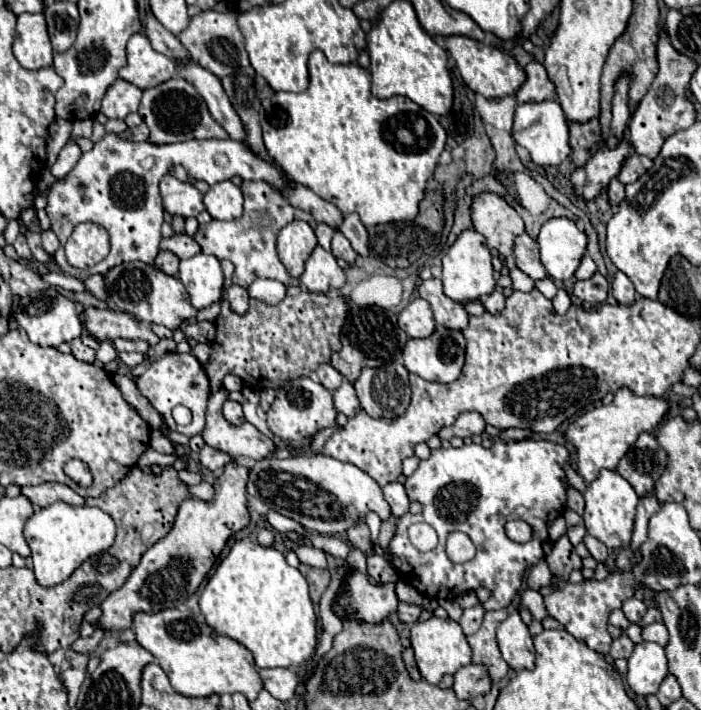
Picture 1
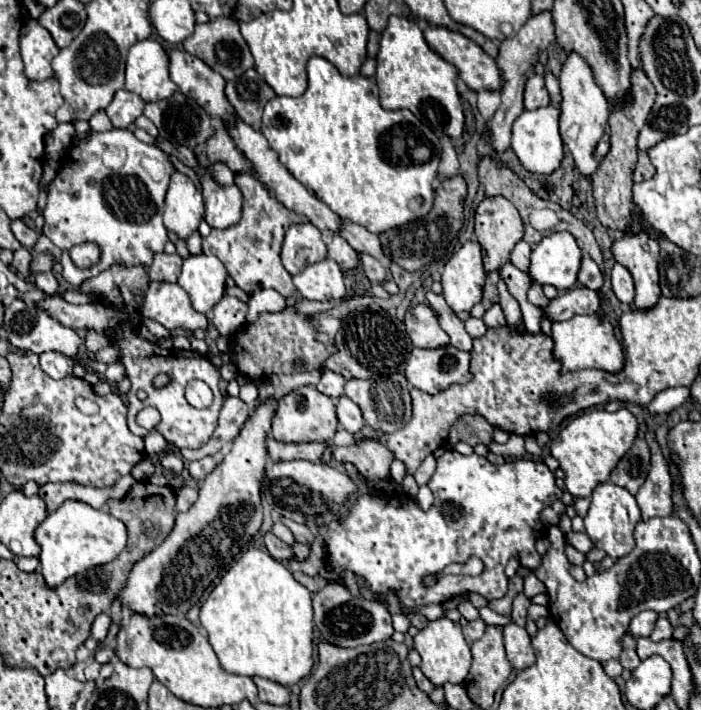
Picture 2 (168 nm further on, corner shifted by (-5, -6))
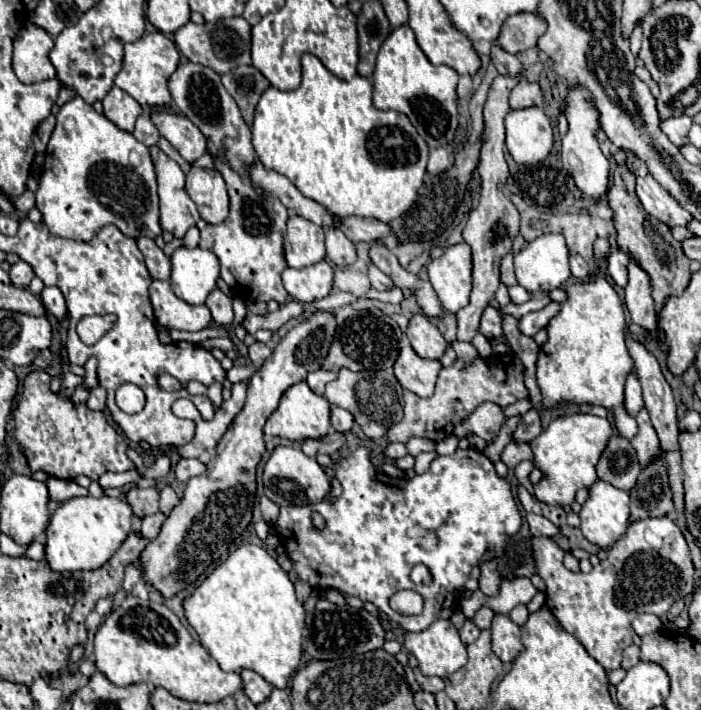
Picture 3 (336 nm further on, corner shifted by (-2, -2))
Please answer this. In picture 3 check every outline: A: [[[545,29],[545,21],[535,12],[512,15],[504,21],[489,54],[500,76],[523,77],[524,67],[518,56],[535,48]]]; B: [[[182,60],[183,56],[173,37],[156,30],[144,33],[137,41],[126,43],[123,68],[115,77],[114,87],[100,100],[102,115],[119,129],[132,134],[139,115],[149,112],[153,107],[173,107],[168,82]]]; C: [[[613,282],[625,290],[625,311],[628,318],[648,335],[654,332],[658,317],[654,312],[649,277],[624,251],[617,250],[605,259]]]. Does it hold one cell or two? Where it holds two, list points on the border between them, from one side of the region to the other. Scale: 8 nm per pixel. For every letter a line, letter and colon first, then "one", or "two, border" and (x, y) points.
A: two, border (493, 43), (496, 43), (507, 52), (518, 55)
B: two, border (114, 86), (124, 90), (146, 111)
C: two, border (630, 258), (627, 266), (627, 282), (623, 287)

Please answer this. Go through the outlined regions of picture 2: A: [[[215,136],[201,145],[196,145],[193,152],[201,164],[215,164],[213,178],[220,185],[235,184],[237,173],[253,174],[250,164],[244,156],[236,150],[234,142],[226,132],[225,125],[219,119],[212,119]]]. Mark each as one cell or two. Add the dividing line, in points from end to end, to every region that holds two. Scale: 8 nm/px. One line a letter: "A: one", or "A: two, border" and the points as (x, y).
A: two, border (215, 164), (222, 162), (236, 173)

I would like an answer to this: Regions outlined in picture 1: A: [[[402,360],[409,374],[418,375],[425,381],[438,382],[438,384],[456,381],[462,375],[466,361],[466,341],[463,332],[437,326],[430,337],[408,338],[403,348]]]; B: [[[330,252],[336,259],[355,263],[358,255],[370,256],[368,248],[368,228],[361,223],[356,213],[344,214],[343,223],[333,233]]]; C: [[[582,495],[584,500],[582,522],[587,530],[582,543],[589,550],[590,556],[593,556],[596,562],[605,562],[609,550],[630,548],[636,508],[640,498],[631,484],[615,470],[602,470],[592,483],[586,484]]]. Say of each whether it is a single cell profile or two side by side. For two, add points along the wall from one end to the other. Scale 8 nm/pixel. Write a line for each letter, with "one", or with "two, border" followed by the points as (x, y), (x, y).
A: one
B: two, border (338, 229), (349, 242), (358, 254)
C: two, border (587, 534), (598, 538), (608, 550)

